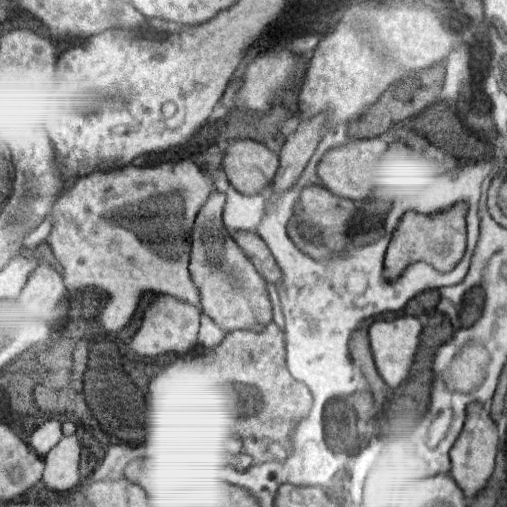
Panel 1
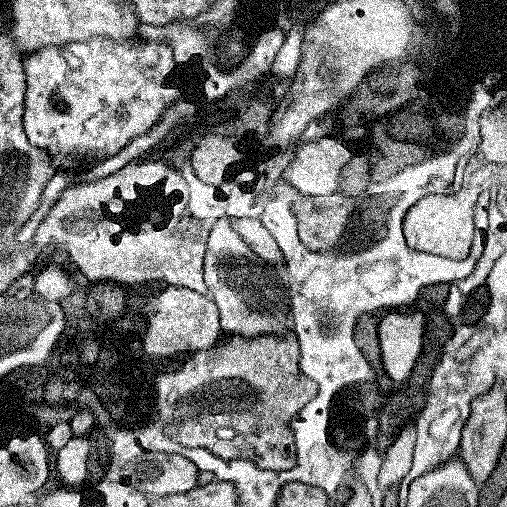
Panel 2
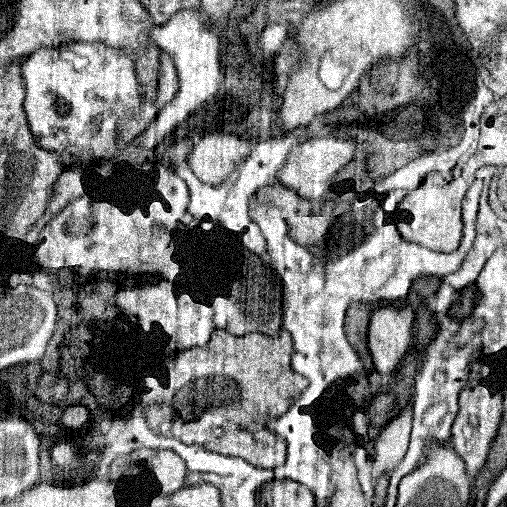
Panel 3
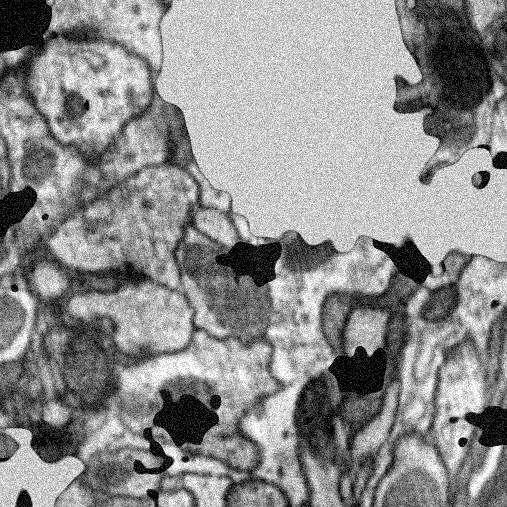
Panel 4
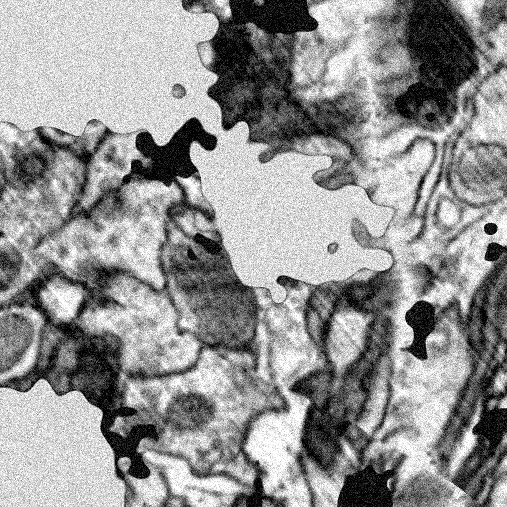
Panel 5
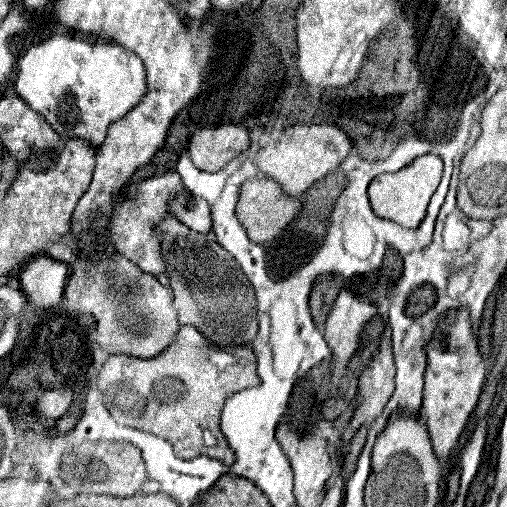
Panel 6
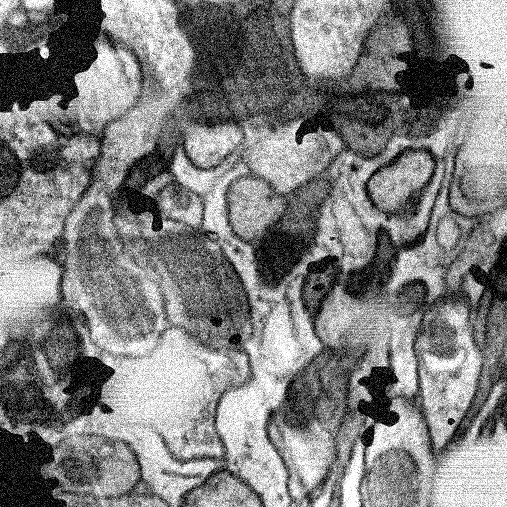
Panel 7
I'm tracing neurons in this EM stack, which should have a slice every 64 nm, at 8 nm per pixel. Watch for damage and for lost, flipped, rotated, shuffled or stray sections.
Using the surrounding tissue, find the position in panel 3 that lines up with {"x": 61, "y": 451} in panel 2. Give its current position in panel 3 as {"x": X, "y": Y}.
{"x": 58, "y": 449}

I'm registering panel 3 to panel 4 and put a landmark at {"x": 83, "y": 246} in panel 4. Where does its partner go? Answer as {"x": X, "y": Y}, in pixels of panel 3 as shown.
{"x": 67, "y": 249}

